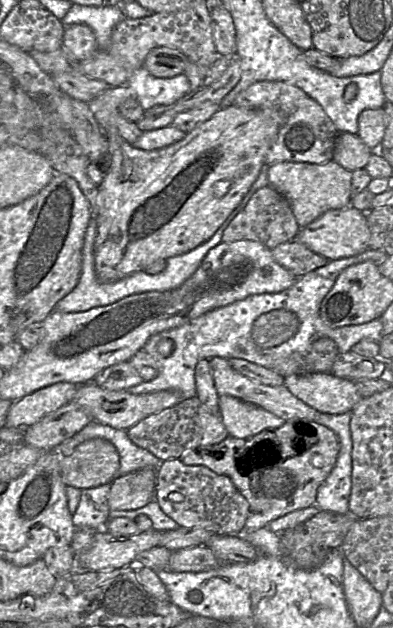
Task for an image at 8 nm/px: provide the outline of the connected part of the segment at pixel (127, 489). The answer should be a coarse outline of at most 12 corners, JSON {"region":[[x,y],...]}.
{"region":[[157,469],[113,480],[110,511],[135,510],[155,500]]}

